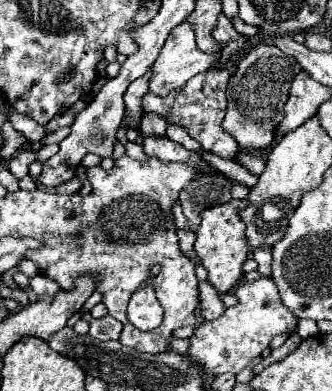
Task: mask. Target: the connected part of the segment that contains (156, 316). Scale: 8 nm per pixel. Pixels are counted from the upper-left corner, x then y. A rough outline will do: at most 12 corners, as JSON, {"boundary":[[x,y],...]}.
{"boundary":[[151,284],[131,296],[127,318],[139,330],[163,320]]}

